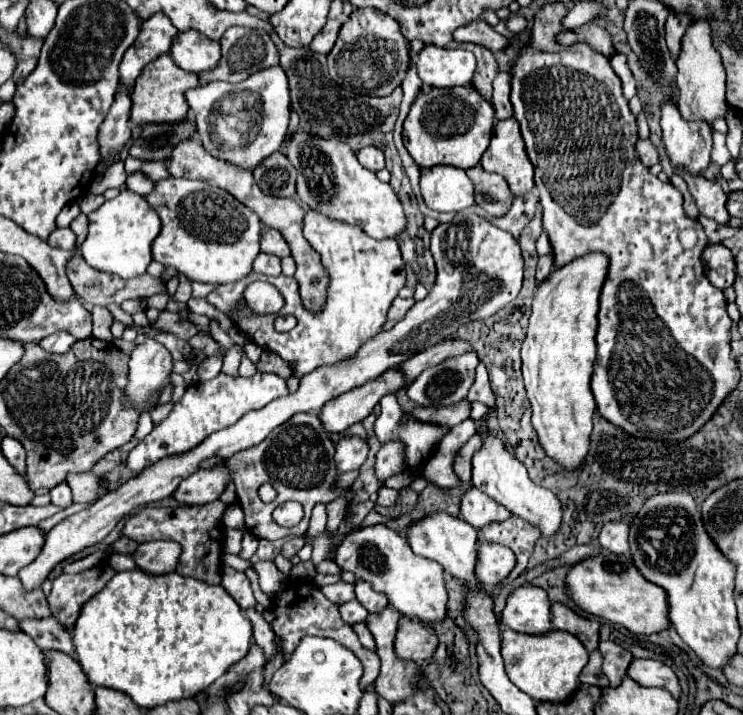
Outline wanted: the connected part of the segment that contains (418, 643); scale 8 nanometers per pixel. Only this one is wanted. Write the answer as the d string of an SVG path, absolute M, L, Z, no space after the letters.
M405 622L399 626L397 638L395 638L395 652L403 660L413 660L413 662L423 662L433 656L439 640L435 634L433 642L433 632L425 628L421 622Z

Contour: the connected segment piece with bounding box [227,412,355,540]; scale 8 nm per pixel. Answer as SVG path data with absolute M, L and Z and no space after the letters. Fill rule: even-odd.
M297 412L287 422L283 422L279 428L273 428L261 444L241 450L233 454L231 458L227 458L229 462L227 468L237 488L237 502L241 504L245 512L247 532L251 532L257 538L265 538L265 540L279 540L279 538L291 535L303 536L305 530L308 529L311 510L315 504L327 504L337 498L345 498L347 508L349 508L355 498L355 492L351 488L335 488L339 472L337 472L333 456L335 456L335 444L329 438L329 434L323 430L321 420L315 414ZM267 482L277 490L277 498L273 502L263 502L257 494L259 486ZM287 500L295 500L303 504L305 516L299 524L301 528L297 526L285 528L273 522L271 512Z

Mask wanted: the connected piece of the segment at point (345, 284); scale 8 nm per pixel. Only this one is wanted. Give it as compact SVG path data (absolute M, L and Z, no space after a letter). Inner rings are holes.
M307 210L303 216L303 236L307 242L321 254L323 264L329 272L329 298L325 304L325 312L311 314L303 308L299 298L299 284L295 278L287 276L263 276L251 272L249 276L241 278L233 284L223 284L217 290L213 290L207 296L207 302L213 304L221 312L229 312L239 298L243 298L243 290L247 284L255 280L265 280L273 284L283 296L285 306L279 314L271 316L251 316L247 314L237 322L241 332L247 336L247 332L253 332L251 338L257 346L263 350L271 350L279 354L289 366L295 368L295 376L305 376L313 368L319 368L321 364L333 364L333 360L343 360L345 356L353 356L353 352L373 334L381 332L385 324L385 312L389 304L395 300L397 292L405 286L405 262L401 258L399 246L395 238L375 240L367 236L359 226L333 220L321 212ZM293 314L297 318L297 326L291 332L275 332L273 322L277 316Z

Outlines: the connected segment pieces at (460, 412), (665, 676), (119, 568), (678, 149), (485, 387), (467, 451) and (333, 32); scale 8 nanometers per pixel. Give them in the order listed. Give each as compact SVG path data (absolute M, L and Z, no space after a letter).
M463 400L461 404L453 404L453 408L421 408L421 406L415 406L409 412L409 416L405 416L403 420L415 418L419 422L429 422L429 424L435 424L435 426L453 428L455 424L467 420L469 412L471 412L469 402Z
M633 660L629 666L629 678L633 678L641 686L661 686L673 694L673 698L681 696L681 684L677 674L659 660Z
M114 553L111 554L107 560L110 560L107 563L114 568L116 572L129 571L136 568L132 554Z
M665 98L661 104L661 130L671 164L685 166L695 174L703 174L711 162L711 124L703 120L683 120L675 100Z
M481 362L477 366L477 372L475 372L475 382L473 386L469 388L469 396L467 396L469 402L483 402L485 406L493 408L495 406L495 396L493 396L493 390L489 386L489 376L487 376L487 368L485 364Z
M475 434L467 440L465 446L461 446L461 450L457 452L455 456L455 462L453 462L453 470L457 474L457 478L463 482L463 484L469 484L471 482L471 458L473 458L473 452L481 446L481 438Z
M335 18L335 20L327 20L325 28L313 38L313 42L311 42L309 48L311 48L313 52L327 54L327 52L333 48L335 40L337 40L337 34L339 34L339 30L341 30L341 24L343 24L343 20L339 20L339 18Z

